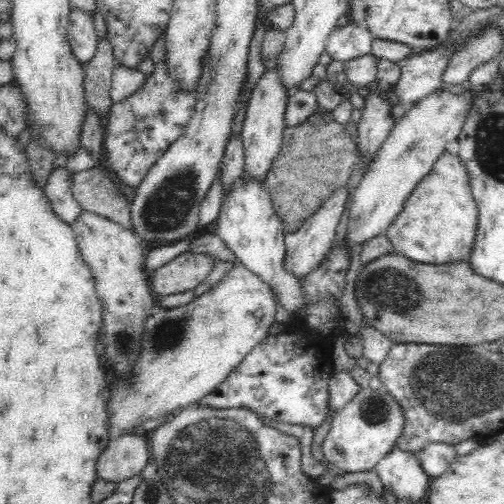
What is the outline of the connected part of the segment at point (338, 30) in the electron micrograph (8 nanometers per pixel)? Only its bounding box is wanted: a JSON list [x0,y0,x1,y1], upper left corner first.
[325,20,373,61]

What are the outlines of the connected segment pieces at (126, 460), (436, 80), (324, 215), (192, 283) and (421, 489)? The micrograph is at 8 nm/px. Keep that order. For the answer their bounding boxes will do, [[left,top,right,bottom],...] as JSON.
[[96,436,151,483],[392,44,450,107],[283,188,347,279],[148,251,214,297],[375,445,428,501]]

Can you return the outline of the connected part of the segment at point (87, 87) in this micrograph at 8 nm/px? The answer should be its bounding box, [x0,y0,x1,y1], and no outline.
[83,34,115,121]

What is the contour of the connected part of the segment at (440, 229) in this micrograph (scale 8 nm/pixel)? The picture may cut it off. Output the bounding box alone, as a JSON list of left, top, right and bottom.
[384,152,479,264]

